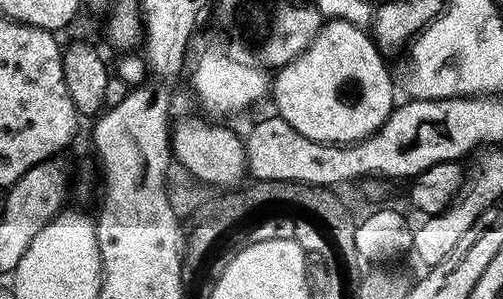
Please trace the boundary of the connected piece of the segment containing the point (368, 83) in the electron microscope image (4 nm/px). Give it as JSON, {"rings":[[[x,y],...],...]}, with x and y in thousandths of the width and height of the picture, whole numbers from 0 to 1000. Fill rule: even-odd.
{"rings":[[[684,64],[646,74],[612,167],[547,241],[549,258],[545,251],[537,278],[537,331],[549,341],[547,381],[584,418],[600,458],[616,458],[634,478],[690,485],[726,465],[763,415],[783,355],[779,251],[755,181],[757,161],[722,87],[696,80]]]}

